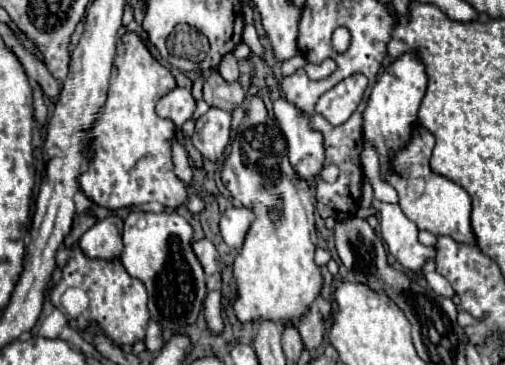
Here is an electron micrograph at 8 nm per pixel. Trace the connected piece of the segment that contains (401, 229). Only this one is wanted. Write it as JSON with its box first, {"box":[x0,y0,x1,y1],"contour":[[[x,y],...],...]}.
{"box":[374,203,434,271],"contour":[[[374,203],[374,209],[380,217],[380,233],[386,241],[390,253],[410,271],[416,271],[424,265],[428,257],[434,257],[434,247],[424,247],[418,241],[416,225],[404,215],[398,203]]]}

